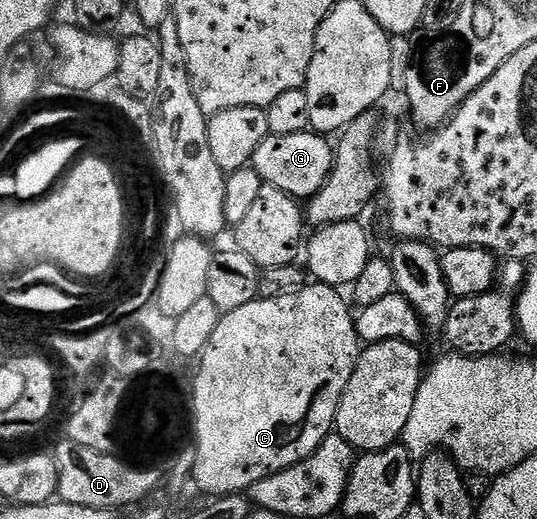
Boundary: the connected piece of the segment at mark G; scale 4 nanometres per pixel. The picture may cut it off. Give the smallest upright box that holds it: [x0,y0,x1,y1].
[252,130,335,200]

